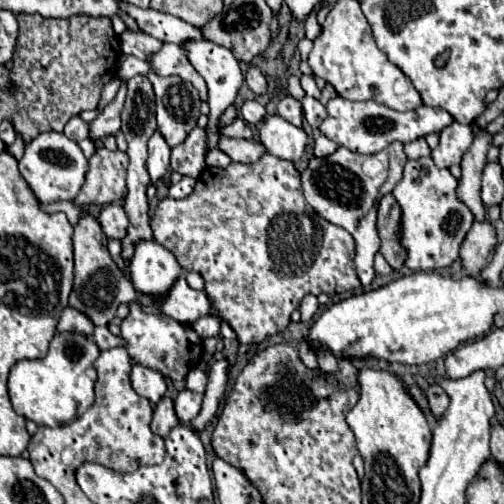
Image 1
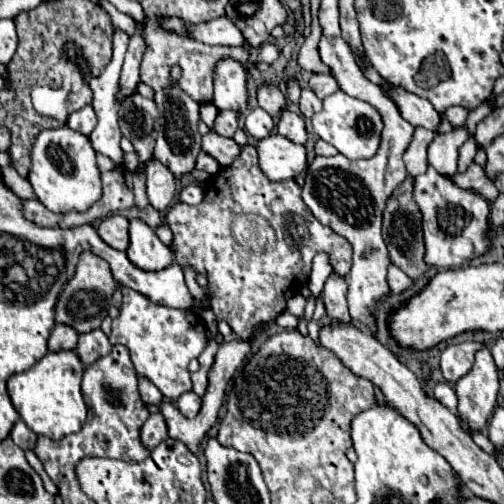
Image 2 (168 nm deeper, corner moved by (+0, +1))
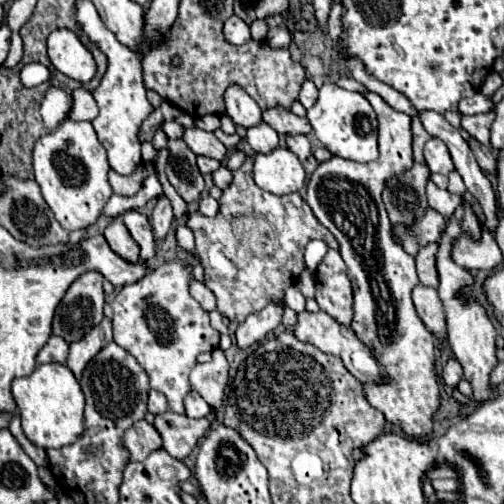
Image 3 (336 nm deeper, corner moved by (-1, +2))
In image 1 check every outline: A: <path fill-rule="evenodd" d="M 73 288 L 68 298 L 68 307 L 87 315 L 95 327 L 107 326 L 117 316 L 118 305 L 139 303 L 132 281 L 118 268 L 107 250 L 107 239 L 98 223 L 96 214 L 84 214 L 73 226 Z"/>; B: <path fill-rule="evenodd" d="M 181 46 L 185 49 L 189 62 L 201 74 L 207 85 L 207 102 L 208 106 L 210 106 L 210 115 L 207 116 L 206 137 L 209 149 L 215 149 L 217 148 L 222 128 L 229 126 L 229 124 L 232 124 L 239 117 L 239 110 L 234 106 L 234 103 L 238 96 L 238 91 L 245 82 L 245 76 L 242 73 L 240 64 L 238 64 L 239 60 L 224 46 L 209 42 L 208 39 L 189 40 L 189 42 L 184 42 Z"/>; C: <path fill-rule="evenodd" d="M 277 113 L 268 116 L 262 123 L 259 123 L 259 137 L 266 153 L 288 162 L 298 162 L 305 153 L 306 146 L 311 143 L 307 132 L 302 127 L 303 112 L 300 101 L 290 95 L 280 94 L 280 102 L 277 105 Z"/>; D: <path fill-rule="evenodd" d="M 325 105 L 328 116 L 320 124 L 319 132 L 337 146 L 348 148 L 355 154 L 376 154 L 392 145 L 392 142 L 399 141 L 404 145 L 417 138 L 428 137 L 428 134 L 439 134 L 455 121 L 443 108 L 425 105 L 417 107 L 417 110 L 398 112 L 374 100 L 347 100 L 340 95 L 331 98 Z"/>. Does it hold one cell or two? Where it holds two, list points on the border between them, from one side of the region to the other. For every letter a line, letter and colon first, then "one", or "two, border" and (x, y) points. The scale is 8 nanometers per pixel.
A: one
B: two, border (233, 104), (219, 116), (218, 129), (220, 131)
C: two, border (277, 112), (287, 121), (301, 127)
D: one

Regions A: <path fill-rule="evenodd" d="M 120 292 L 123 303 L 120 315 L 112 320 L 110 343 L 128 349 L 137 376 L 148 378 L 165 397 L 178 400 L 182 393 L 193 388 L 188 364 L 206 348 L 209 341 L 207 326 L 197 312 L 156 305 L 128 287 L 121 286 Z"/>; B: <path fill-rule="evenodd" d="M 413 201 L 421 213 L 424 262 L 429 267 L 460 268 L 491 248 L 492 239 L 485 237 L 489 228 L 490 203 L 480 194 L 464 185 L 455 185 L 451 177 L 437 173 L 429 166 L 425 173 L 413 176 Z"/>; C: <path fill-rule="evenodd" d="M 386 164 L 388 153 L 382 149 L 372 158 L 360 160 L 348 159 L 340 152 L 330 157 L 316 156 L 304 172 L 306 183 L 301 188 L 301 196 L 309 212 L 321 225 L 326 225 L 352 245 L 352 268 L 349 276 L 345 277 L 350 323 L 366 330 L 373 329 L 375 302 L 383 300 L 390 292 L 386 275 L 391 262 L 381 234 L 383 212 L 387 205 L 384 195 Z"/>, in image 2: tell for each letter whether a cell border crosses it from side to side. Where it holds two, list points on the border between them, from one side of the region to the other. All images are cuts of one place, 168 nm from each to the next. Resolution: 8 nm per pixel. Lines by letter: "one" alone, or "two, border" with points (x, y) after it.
A: one
B: one
C: one

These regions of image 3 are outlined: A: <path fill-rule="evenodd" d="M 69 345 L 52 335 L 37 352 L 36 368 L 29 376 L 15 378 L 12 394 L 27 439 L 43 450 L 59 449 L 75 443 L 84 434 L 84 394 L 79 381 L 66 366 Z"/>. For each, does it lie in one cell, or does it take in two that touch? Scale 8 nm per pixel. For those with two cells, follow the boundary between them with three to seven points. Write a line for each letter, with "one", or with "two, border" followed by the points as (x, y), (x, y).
A: two, border (36, 365), (47, 362), (63, 363), (65, 365)

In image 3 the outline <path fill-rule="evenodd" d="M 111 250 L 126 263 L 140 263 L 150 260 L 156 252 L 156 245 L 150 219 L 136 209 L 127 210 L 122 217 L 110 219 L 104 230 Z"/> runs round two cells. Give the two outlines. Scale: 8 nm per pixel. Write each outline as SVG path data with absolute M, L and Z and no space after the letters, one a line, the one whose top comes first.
M136 209L127 210L122 215L123 223L129 230L133 240L140 246L142 262L150 260L156 252L156 245L150 219Z
M122 217L110 219L109 225L104 230L104 238L107 239L111 250L126 263L140 263L140 246L133 240L129 230L123 223Z

